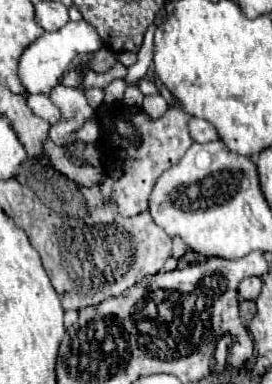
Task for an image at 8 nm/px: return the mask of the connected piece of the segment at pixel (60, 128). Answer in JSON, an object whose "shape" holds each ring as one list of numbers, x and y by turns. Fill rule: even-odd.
{"shape":[[57,84,49,96,51,96,53,104,59,106,59,110,65,118,63,122,57,122,51,126,49,138,55,144,63,146,65,138,71,132,77,132,87,122,87,118,93,114,93,108,87,104,87,96,79,88,69,88,65,84]]}

